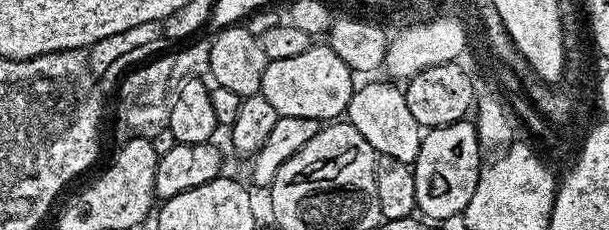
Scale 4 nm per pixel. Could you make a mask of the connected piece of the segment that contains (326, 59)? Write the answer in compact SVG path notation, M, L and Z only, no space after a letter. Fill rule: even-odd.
M313 44L299 56L268 63L262 76L260 93L274 104L280 117L310 116L321 120L336 120L347 111L354 91L354 71L326 44Z

